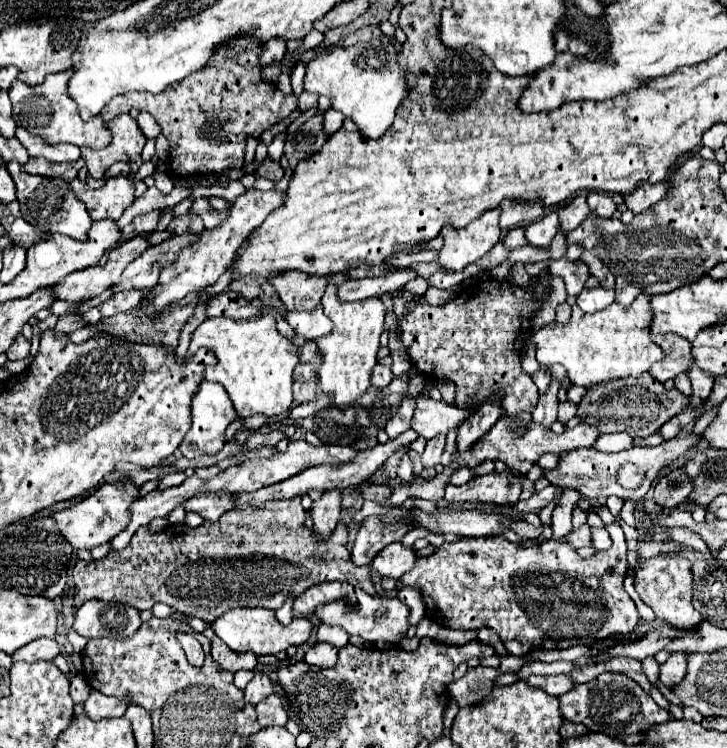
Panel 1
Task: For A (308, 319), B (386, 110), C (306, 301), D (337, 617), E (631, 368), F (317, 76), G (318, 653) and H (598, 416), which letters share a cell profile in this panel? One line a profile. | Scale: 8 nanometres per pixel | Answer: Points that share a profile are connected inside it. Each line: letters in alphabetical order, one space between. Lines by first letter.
A
B F
C
D
E
G
H

